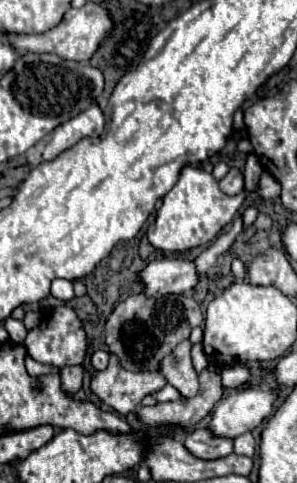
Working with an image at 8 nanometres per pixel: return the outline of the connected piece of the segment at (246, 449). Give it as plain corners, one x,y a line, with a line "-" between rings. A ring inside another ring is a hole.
245,432
241,436
235,438
233,442
233,454
243,454
243,456
253,456
255,452
255,440
251,436
251,432

